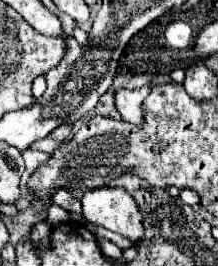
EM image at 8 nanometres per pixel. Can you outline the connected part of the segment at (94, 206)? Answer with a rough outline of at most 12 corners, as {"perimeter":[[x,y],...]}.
{"perimeter":[[94,188],[84,218],[144,240],[142,212],[124,188]]}

